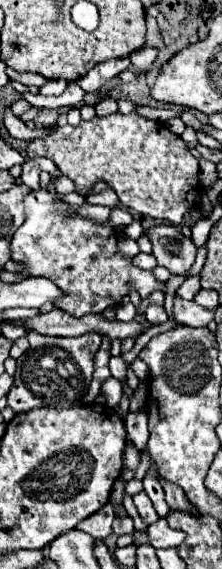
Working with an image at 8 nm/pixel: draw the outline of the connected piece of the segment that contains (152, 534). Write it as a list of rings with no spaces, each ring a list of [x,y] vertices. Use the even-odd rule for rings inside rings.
[[[160,519],[148,527],[146,537],[154,549],[168,549],[168,547],[178,547],[186,535],[182,531],[170,529],[170,525],[164,519]]]

